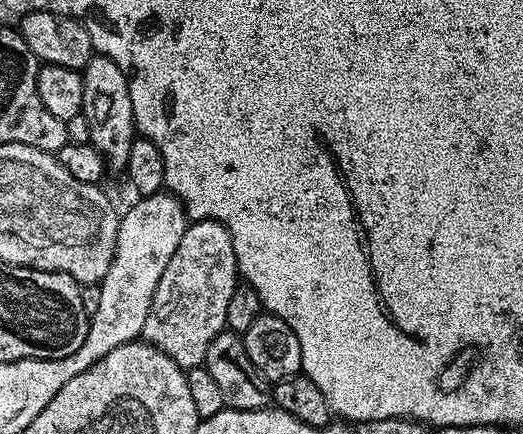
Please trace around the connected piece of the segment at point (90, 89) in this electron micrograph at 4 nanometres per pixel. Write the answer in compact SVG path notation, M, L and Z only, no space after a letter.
M96 54L92 61L83 68L84 89L82 90L83 115L90 122L88 143L98 149L104 156L104 163L109 169L123 173L128 167L130 146L137 139L138 133L134 123L134 110L130 106L128 73L124 72L110 58Z

